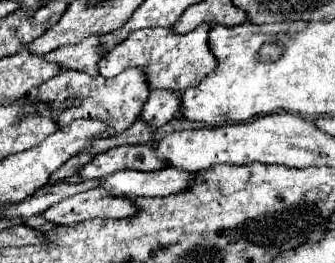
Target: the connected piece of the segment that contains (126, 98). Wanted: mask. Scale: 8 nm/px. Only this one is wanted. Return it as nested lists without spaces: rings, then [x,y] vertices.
[[[137,66],[137,68],[123,70],[119,76],[113,76],[113,78],[89,76],[79,70],[69,70],[69,72],[61,70],[57,76],[47,80],[45,84],[31,88],[31,94],[27,96],[29,96],[29,102],[49,102],[59,126],[69,124],[75,118],[99,118],[99,120],[111,118],[113,124],[111,124],[111,132],[107,132],[109,136],[109,134],[119,134],[127,130],[139,118],[149,92],[151,90],[147,84],[145,70]]]

